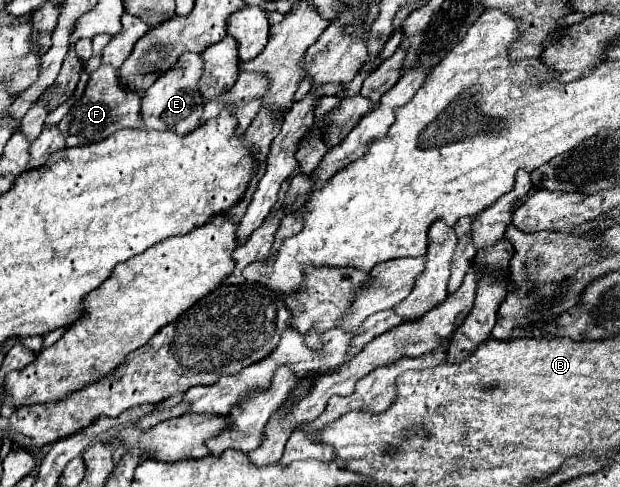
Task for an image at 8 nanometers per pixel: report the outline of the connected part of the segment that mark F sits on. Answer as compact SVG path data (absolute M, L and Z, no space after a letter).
M103 64L95 72L91 72L85 96L73 104L69 114L59 122L59 128L61 134L65 136L67 146L85 146L89 142L105 140L107 136L111 136L121 128L143 128L139 108L141 108L141 96L137 92L123 88L119 84L117 70L109 64Z

